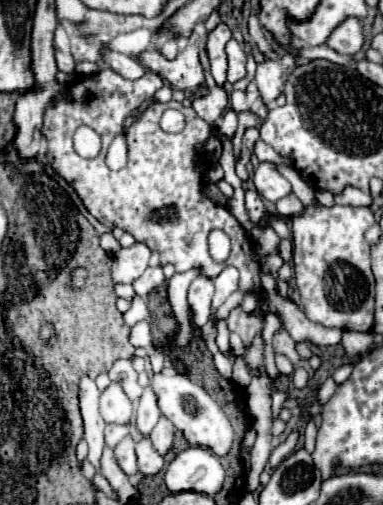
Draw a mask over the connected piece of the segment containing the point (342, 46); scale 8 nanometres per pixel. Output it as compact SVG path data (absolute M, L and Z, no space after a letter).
M347 18L327 40L327 46L339 54L357 54L365 44L363 26L357 18Z

